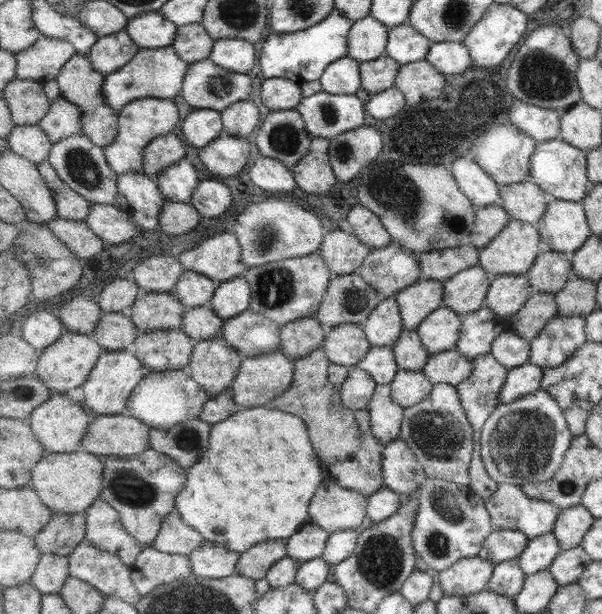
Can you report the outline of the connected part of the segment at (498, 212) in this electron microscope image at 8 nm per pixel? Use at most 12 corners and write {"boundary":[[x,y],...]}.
{"boundary":[[502,206],[476,211],[470,244],[486,248],[511,221]]}

